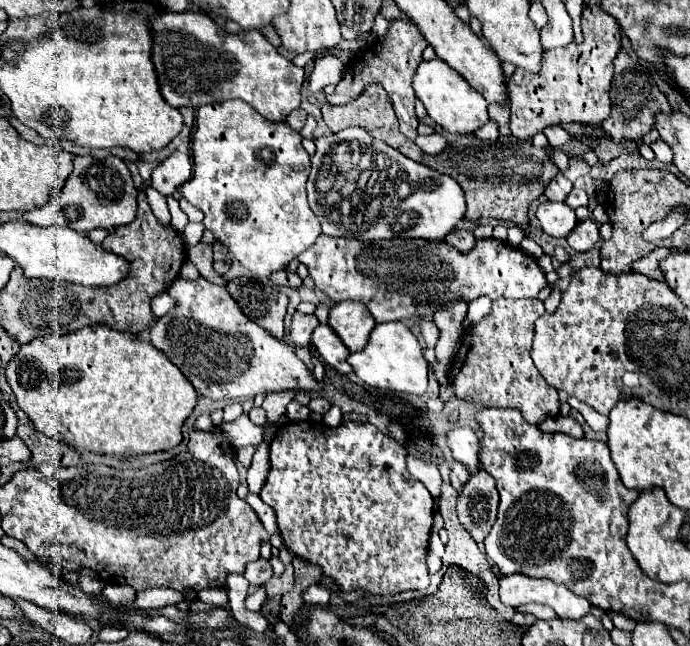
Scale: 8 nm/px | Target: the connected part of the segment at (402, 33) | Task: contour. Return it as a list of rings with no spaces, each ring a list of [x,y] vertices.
[[[391,20],[389,22],[389,28],[387,28],[387,34],[385,38],[381,38],[377,42],[377,46],[373,50],[365,50],[361,54],[357,54],[345,68],[345,76],[341,78],[341,82],[337,84],[335,92],[331,96],[327,96],[327,102],[329,104],[347,104],[351,100],[355,100],[357,96],[360,96],[364,89],[373,84],[373,82],[379,82],[387,94],[389,94],[389,100],[393,104],[393,110],[399,118],[399,126],[401,126],[401,132],[415,140],[417,136],[417,116],[415,116],[415,92],[413,92],[413,86],[411,86],[411,80],[413,80],[413,74],[415,74],[415,68],[417,64],[423,60],[421,54],[423,50],[427,48],[427,40],[423,38],[423,34],[415,28],[413,22],[409,20]]]

